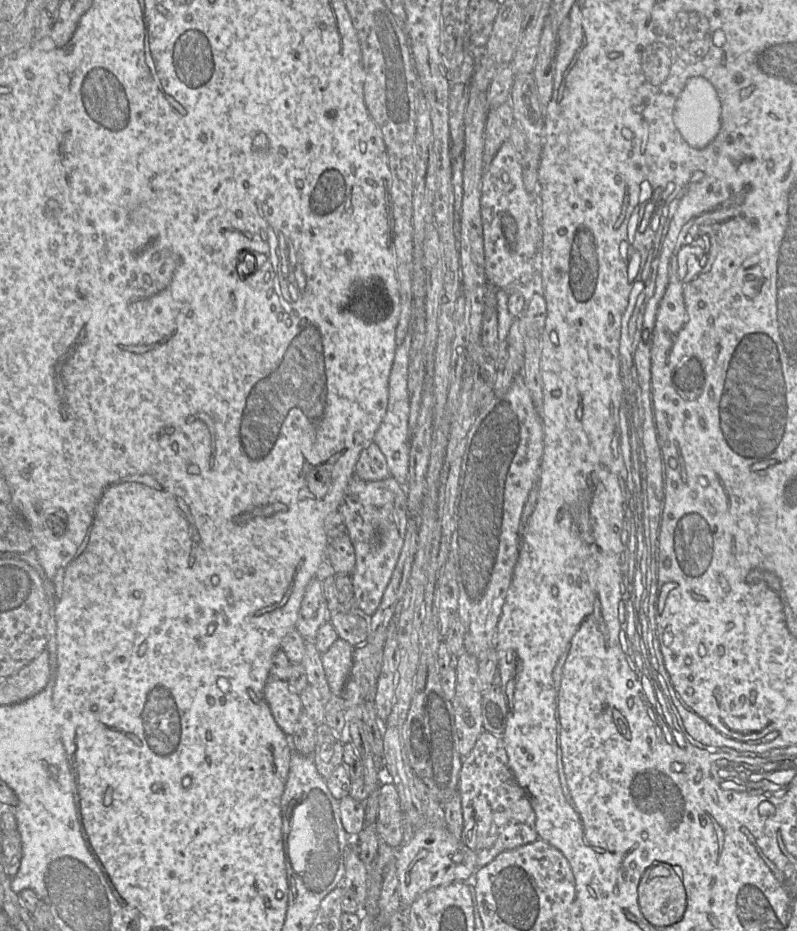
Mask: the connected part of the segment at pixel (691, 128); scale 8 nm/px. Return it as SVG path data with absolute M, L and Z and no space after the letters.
M690 78L679 95L673 112L674 124L682 138L695 149L702 149L710 144L721 128L722 108L718 91L706 78Z

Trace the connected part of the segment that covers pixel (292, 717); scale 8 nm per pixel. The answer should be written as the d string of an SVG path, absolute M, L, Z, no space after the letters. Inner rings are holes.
M269 677L263 688L263 700L276 725L291 736L302 712L300 696L288 681Z

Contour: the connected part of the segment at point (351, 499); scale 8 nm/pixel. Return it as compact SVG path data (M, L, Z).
M353 476L337 510L344 518L347 535L355 551L355 568L350 577L360 610L371 616L380 605L397 565L409 521L406 489L395 478L365 481Z

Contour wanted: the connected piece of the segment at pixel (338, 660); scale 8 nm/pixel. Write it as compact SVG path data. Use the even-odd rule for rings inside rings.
M338 638L321 654L321 659L332 694L340 695L352 669L353 647Z

